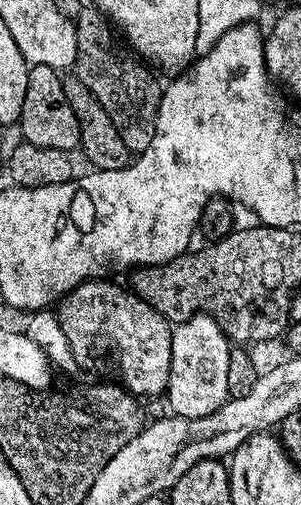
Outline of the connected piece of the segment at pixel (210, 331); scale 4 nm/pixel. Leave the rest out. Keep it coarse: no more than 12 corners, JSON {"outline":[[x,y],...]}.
{"outline":[[207,313],[172,326],[178,417],[229,400],[231,342]]}

